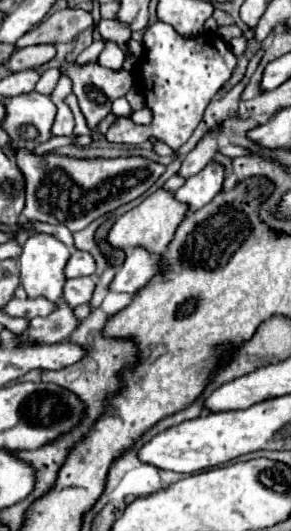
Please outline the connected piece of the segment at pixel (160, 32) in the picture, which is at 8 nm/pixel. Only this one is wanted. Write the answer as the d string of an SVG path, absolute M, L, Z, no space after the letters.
M155 22L145 30L143 46L145 52L135 66L139 74L137 86L147 108L153 112L153 120L145 128L135 128L133 120L123 120L123 116L117 116L115 124L107 130L107 142L141 144L149 136L155 136L173 150L179 150L201 122L203 112L213 100L215 92L231 78L237 58L217 34L183 38L163 22Z

